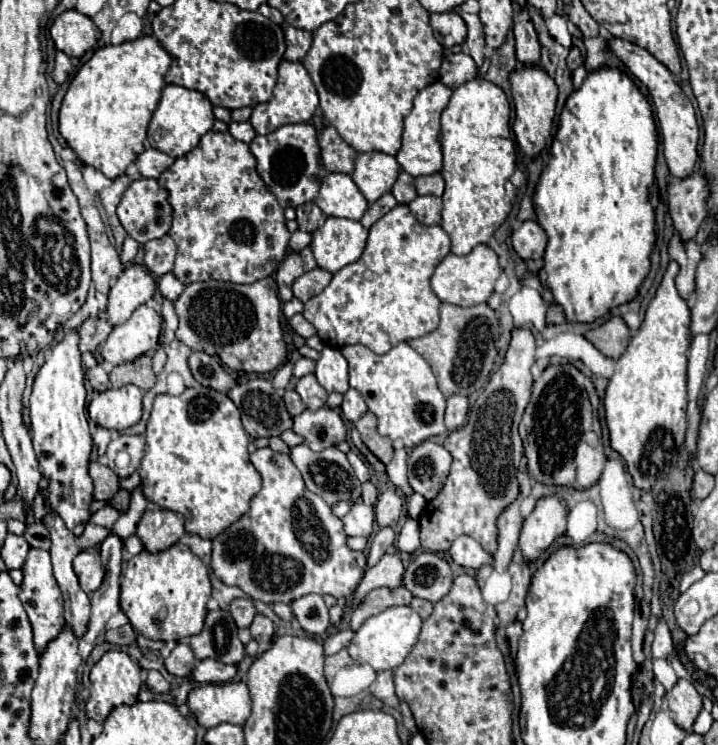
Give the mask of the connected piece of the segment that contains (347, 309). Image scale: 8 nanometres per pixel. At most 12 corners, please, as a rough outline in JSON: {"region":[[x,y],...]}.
{"region":[[397,205],[305,303],[335,349],[387,353],[439,325],[451,251]]}

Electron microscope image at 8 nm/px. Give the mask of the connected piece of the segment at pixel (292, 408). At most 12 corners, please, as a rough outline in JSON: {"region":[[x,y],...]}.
{"region":[[293,387],[285,389],[283,401],[293,417],[305,411],[305,403]]}

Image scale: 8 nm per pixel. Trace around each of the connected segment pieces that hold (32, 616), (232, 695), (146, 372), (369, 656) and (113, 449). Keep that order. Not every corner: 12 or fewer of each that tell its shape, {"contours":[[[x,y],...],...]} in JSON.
{"contours":[[[31,549],[19,599],[33,627],[35,649],[59,637],[63,593],[51,557]],[[245,681],[199,685],[187,705],[205,729],[243,725]],[[151,357],[113,367],[111,387],[137,385],[147,391],[155,385]],[[411,607],[369,617],[347,647],[375,671],[397,669],[415,647]],[[119,435],[107,447],[107,465],[121,477],[139,469],[143,435]]]}

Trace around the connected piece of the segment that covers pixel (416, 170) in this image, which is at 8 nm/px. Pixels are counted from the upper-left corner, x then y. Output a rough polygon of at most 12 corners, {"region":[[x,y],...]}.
{"region":[[421,89],[405,117],[401,169],[413,177],[443,169],[439,117],[451,89]]}

